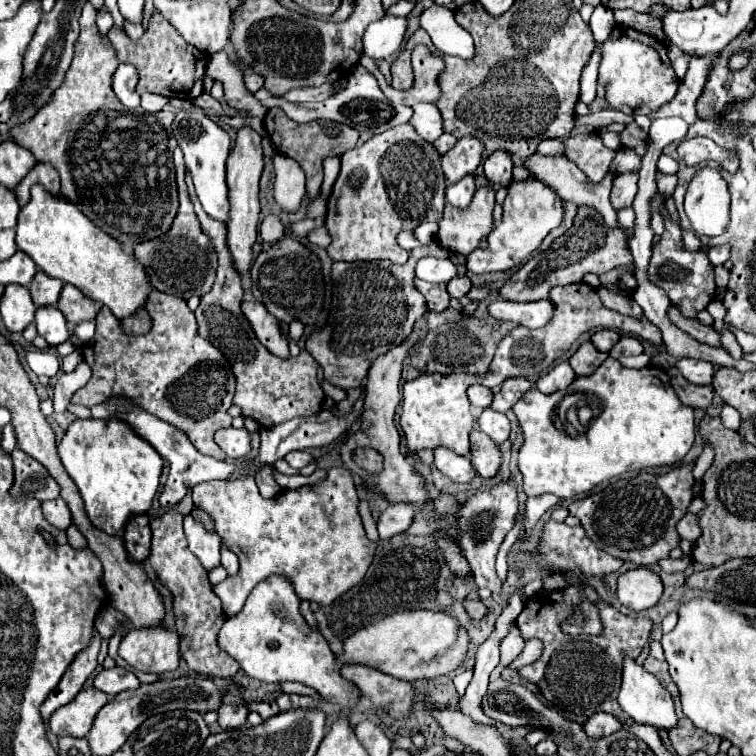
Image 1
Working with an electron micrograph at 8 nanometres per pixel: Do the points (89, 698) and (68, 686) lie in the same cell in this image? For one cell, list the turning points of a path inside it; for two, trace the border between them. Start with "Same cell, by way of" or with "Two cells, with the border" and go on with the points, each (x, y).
Two cells, with the border (47, 723), (51, 715), (59, 707), (70, 703), (82, 689)

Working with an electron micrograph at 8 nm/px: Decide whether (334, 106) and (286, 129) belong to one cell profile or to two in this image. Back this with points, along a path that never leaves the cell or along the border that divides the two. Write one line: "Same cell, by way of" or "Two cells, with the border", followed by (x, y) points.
Two cells, with the border (268, 111), (273, 109), (273, 107), (280, 107), (293, 121), (300, 124), (316, 120), (329, 120), (348, 125), (359, 133)

